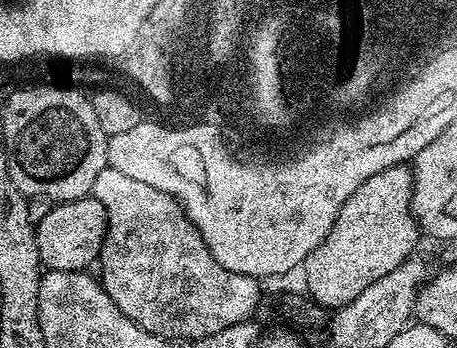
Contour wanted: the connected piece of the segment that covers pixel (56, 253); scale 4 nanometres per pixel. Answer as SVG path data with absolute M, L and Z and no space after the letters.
M85 196L76 201L65 201L55 203L50 206L51 210L44 215L43 218L38 218L35 225L35 238L37 239L37 251L39 252L40 262L44 266L52 269L72 269L86 270L87 265L95 265L97 258L102 250L104 241L107 240L107 212L102 203L93 196Z

